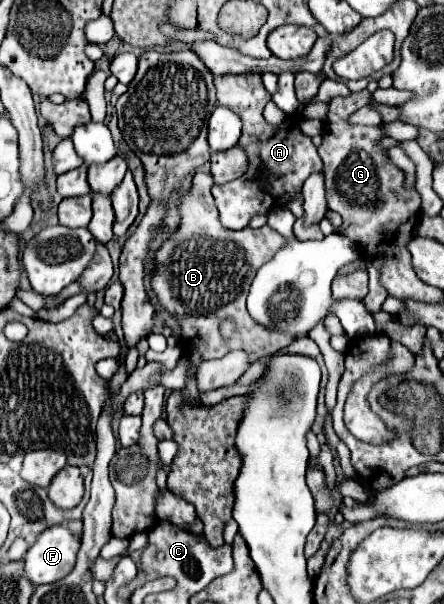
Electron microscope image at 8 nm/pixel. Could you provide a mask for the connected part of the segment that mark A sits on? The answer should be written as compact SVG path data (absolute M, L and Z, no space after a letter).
M220 75L214 77L214 85L218 97L216 105L232 109L242 119L242 137L238 145L246 151L250 165L244 177L226 185L214 185L212 195L216 199L220 223L228 229L244 229L254 215L266 215L272 207L282 207L294 201L300 195L304 181L312 173L322 171L322 159L310 137L300 131L300 123L304 121L302 115L286 115L280 127L266 123L262 111L270 101L270 95L264 89L260 75Z

